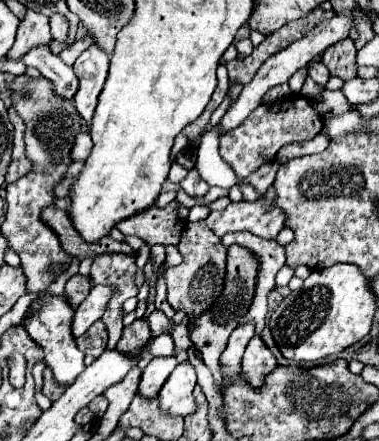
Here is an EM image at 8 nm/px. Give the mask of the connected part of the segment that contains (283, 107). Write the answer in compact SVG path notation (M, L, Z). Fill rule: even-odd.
M294 94L292 98L284 98L284 100L276 102L276 104L260 104L238 128L228 130L226 134L220 137L220 156L236 172L236 176L240 180L238 186L240 186L242 196L244 196L246 202L258 200L258 192L250 184L244 184L244 178L248 178L260 166L272 162L276 152L284 144L292 144L292 142L302 142L302 140L314 138L320 132L322 122L324 120L318 114L318 110L314 108L314 104L308 98L304 98L300 94Z

